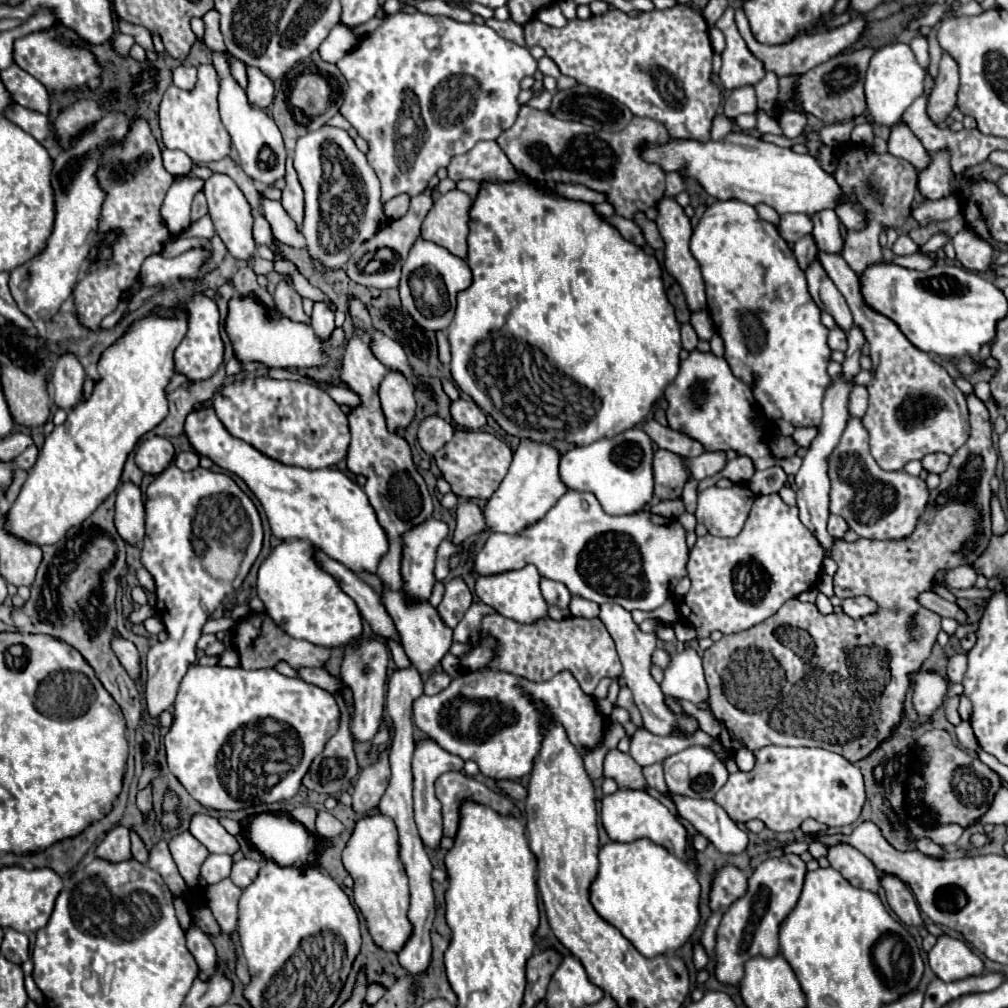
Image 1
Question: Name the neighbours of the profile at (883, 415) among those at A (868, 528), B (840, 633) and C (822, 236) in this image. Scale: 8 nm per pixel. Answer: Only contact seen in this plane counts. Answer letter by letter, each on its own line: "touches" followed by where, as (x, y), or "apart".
A: touches (872, 455)
B: touches (969, 426)
C: touches (829, 253)

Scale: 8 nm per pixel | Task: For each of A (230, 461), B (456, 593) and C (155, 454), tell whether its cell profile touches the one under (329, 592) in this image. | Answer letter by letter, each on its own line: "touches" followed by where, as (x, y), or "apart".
A: touches (302, 539)
B: apart
C: apart

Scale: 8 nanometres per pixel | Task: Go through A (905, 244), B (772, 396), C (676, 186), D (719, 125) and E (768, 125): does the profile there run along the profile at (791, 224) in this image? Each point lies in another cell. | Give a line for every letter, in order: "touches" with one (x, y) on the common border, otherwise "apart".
A: apart
B: touches (783, 237)
C: apart
D: apart
E: apart

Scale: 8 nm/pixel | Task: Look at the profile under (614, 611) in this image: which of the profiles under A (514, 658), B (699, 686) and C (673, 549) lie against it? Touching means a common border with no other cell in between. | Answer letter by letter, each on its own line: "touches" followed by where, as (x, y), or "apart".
A: touches (614, 643)
B: touches (662, 690)
C: touches (618, 605)

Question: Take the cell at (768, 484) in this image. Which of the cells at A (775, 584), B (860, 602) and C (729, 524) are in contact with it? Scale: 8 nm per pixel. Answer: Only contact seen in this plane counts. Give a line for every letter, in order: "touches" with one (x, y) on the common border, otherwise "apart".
A: touches (767, 494)
B: apart
C: touches (751, 489)

